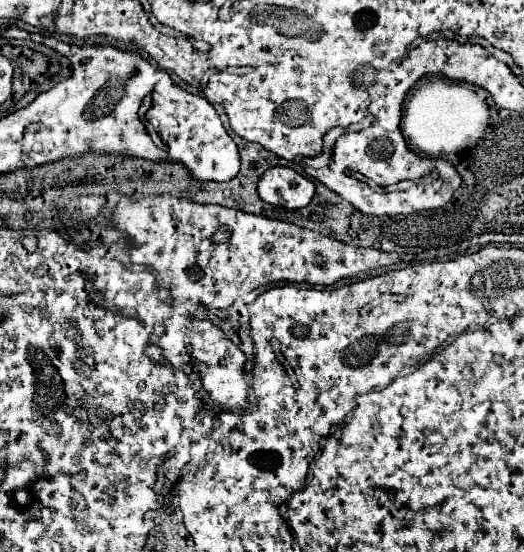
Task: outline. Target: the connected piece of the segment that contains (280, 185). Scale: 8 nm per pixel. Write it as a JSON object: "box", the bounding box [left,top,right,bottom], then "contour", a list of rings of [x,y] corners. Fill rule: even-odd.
{"box":[258,167,314,209],"contour":[[[270,167],[258,181],[258,195],[270,205],[300,209],[314,197],[314,183],[290,167]]]}

